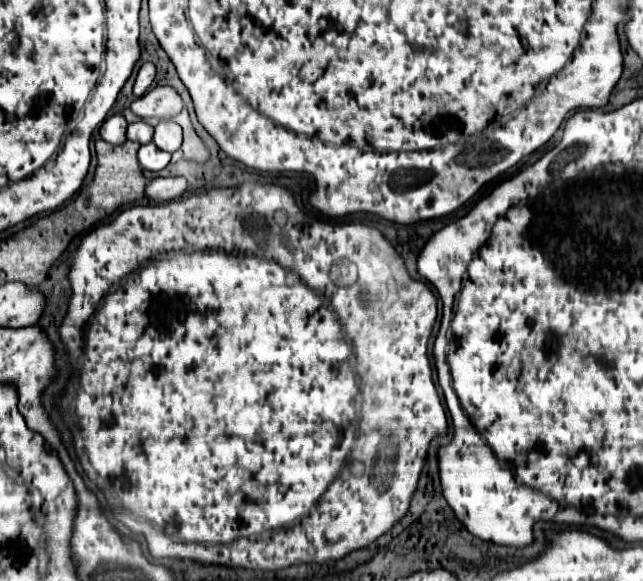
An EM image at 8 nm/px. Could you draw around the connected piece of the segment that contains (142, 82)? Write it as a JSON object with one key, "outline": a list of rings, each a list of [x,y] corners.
{"outline":[[[145,62],[137,74],[137,80],[135,80],[135,86],[133,86],[133,92],[135,96],[143,96],[151,84],[153,84],[153,78],[155,78],[155,66],[151,62]]]}

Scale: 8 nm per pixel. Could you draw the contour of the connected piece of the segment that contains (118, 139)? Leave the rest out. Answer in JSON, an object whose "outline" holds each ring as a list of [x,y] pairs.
{"outline":[[[113,114],[103,122],[101,138],[109,144],[123,144],[127,140],[125,130],[127,130],[127,120],[121,114]]]}

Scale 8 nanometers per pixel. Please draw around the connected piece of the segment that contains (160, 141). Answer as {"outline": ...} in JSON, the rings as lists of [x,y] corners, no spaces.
{"outline":[[[163,120],[155,126],[155,136],[153,142],[165,150],[165,152],[175,152],[181,148],[181,126],[177,126],[173,120]]]}

